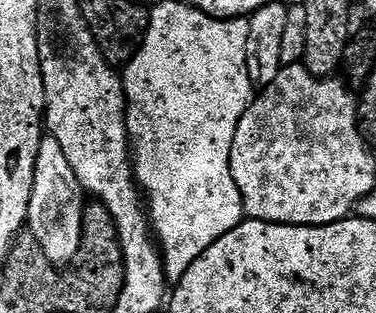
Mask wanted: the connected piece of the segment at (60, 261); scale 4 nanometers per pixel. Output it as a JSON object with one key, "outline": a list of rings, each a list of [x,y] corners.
{"outline":[[[43,136],[40,155],[36,155],[36,175],[32,175],[32,199],[28,203],[26,224],[29,236],[41,247],[51,265],[66,267],[77,258],[87,204],[88,194],[80,179],[76,179],[76,171],[72,171],[60,143],[52,136]]]}

